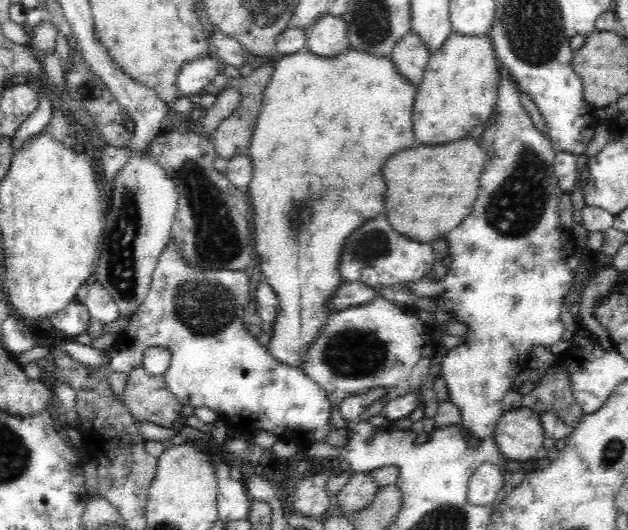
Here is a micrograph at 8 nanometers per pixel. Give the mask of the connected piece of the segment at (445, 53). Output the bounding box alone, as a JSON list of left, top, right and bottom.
[414,33,500,145]

